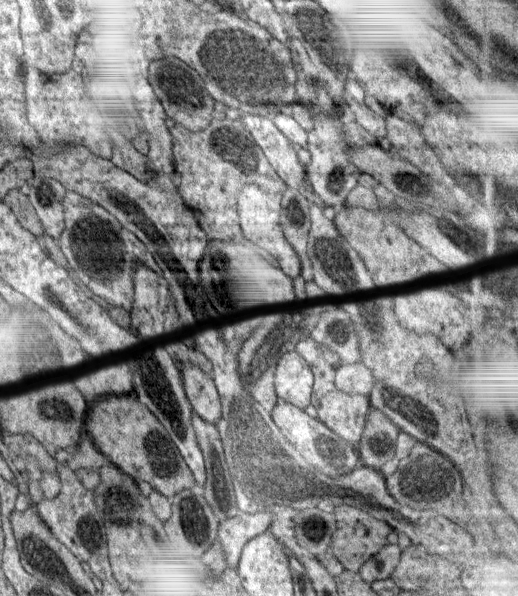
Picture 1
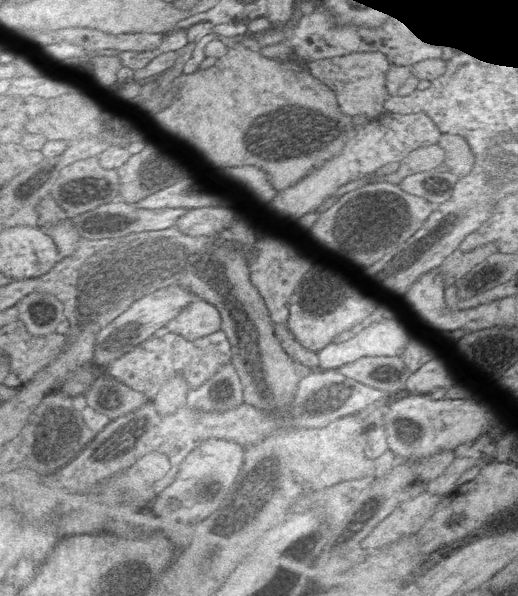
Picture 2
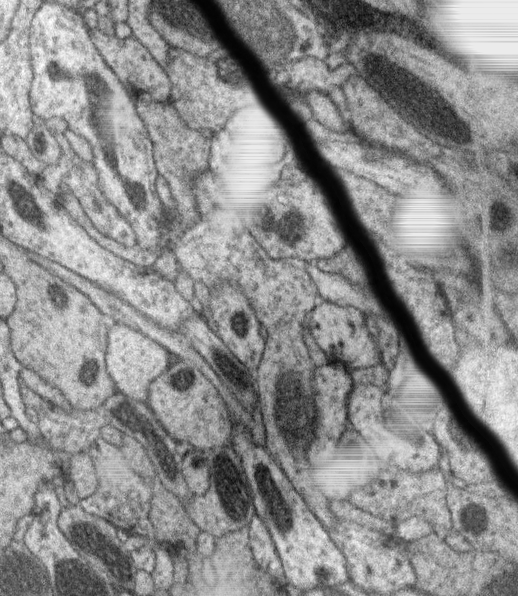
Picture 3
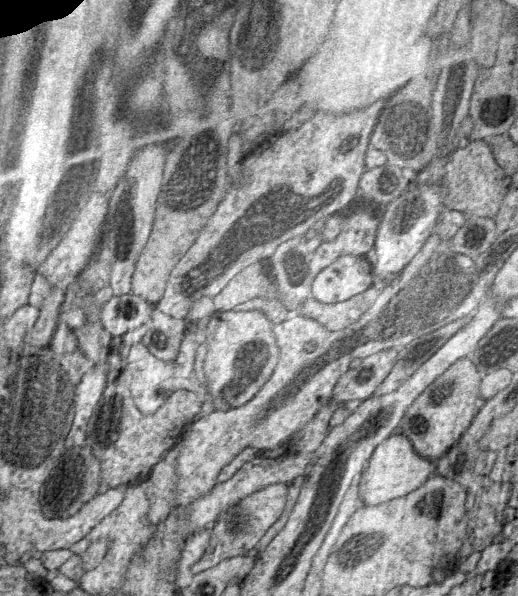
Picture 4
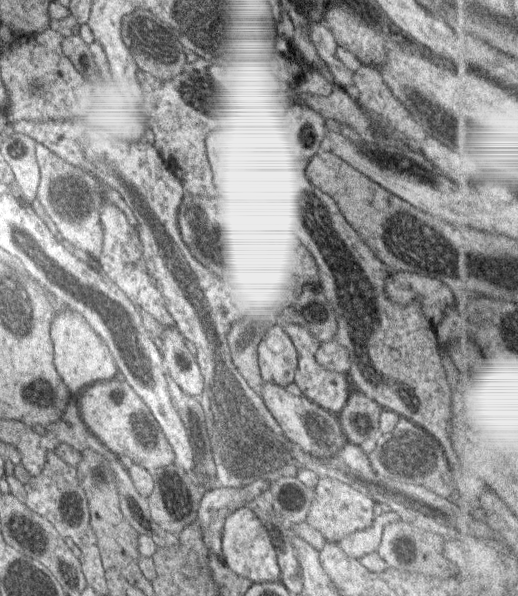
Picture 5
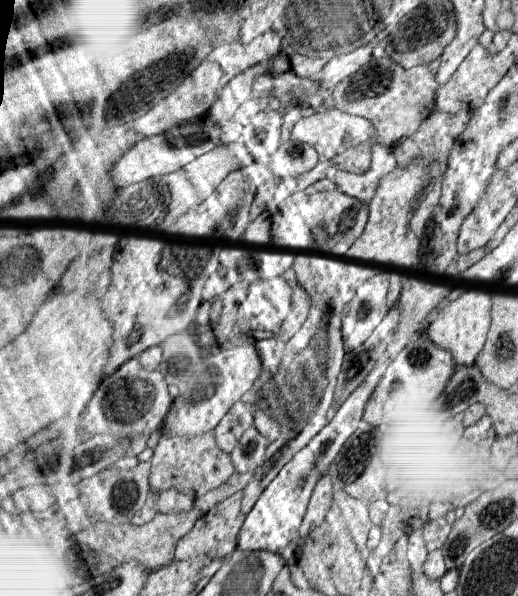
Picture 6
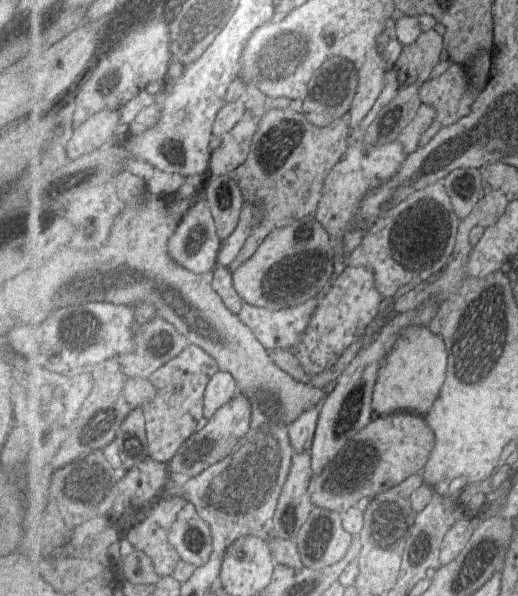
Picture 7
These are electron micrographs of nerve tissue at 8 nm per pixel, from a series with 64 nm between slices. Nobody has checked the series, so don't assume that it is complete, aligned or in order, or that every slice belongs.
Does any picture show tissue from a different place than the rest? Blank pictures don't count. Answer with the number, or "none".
none

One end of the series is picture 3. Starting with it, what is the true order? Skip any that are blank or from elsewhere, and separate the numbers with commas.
3, 6, 4, 5, 1, 2, 7

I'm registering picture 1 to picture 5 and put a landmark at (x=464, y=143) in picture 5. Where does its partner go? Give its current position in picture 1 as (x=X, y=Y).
(x=491, y=199)

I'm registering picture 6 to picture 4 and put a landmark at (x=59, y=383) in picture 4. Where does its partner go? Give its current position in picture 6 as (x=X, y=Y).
(x=317, y=45)

